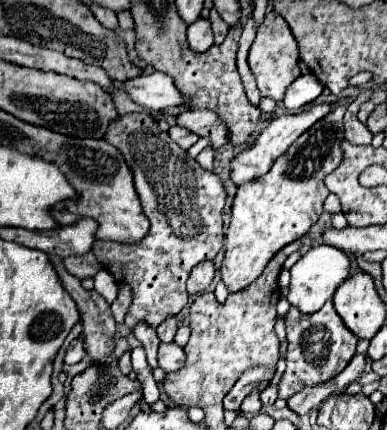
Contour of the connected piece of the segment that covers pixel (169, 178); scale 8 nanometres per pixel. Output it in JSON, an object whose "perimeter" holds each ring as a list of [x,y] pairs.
{"perimeter":[[[127,113],[127,115],[121,115],[121,117],[117,117],[109,127],[107,127],[107,133],[105,133],[105,137],[103,137],[107,143],[111,143],[111,145],[115,145],[115,147],[119,147],[119,151],[123,153],[123,157],[125,157],[125,161],[127,161],[127,165],[129,165],[129,169],[133,171],[133,179],[135,179],[135,189],[137,189],[137,195],[139,195],[139,199],[141,199],[141,207],[143,207],[143,211],[145,211],[145,215],[149,217],[149,221],[151,221],[151,227],[149,227],[149,233],[139,241],[139,243],[133,243],[133,245],[129,245],[129,243],[99,243],[99,241],[95,241],[93,243],[93,251],[95,251],[95,255],[97,255],[97,259],[101,261],[101,265],[105,267],[105,269],[109,269],[111,271],[111,275],[119,281],[119,283],[127,283],[131,289],[133,289],[133,305],[131,305],[131,309],[129,309],[129,313],[125,315],[125,323],[127,323],[127,327],[133,327],[137,321],[145,321],[145,323],[149,323],[149,325],[153,325],[153,327],[157,327],[165,317],[169,317],[169,315],[177,315],[185,305],[187,305],[187,299],[189,299],[189,293],[187,293],[187,287],[185,287],[185,283],[187,283],[187,279],[189,279],[189,273],[191,273],[191,269],[197,265],[197,263],[201,263],[203,259],[215,259],[217,257],[217,253],[221,251],[221,247],[223,247],[223,207],[225,207],[225,201],[227,201],[227,193],[225,193],[225,187],[223,187],[223,181],[221,181],[221,177],[217,175],[217,173],[213,173],[213,171],[207,171],[207,169],[203,169],[195,159],[191,159],[177,143],[173,143],[171,139],[169,139],[169,135],[167,133],[163,133],[163,131],[159,131],[159,127],[157,127],[157,123],[147,115],[147,113]]]}

